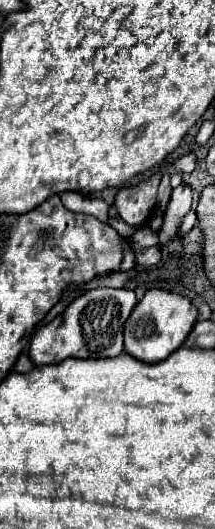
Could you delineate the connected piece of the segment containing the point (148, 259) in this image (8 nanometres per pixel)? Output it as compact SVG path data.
M148 247L140 253L136 253L136 259L140 265L154 265L160 261L160 249L158 247Z

